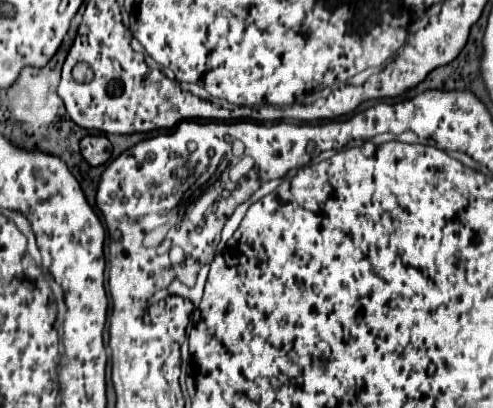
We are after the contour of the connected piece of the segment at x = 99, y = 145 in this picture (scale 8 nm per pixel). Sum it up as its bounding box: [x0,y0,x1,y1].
[81,136,113,166]

